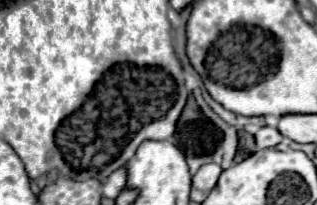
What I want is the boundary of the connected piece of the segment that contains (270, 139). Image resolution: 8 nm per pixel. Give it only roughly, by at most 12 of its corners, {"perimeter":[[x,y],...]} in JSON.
{"perimeter":[[260,128],[254,134],[260,150],[284,140],[276,128]]}

